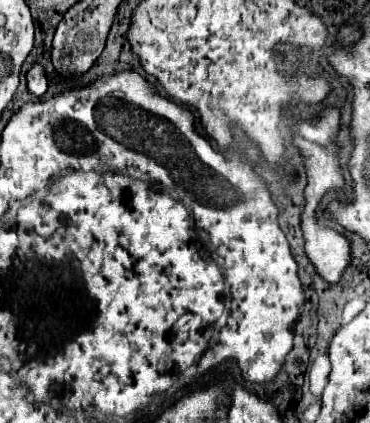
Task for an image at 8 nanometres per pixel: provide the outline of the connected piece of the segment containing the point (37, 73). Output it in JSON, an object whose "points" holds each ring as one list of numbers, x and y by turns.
{"points":[[34,64,28,72,26,72,26,78,28,78,28,90,34,94,34,96,42,96,48,88,48,80,46,80,46,72,44,72,44,66,42,64]]}

